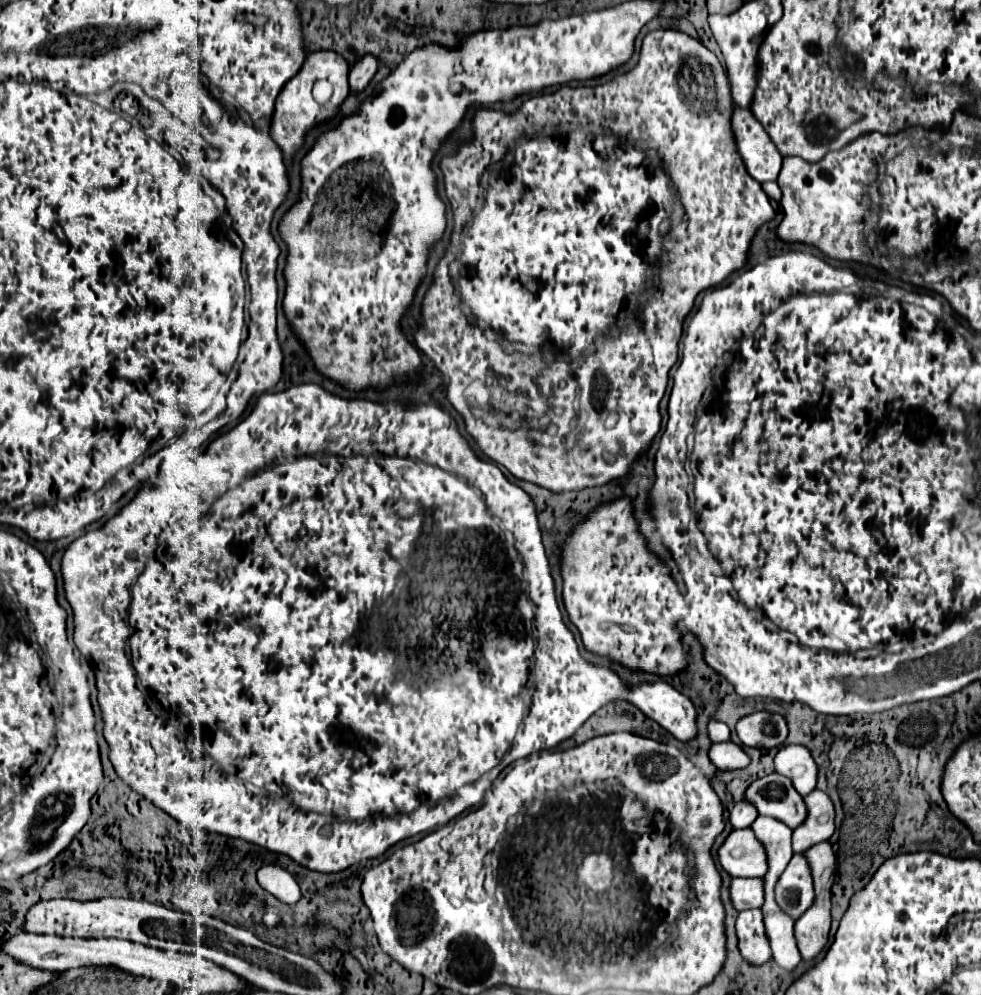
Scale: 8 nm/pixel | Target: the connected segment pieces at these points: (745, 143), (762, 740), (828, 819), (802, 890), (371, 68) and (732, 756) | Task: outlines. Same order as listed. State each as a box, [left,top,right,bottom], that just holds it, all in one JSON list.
[[732,110,782,184],[736,712,788,748],[792,790,834,852],[774,854,814,920],[348,58,378,94],[710,742,750,770]]

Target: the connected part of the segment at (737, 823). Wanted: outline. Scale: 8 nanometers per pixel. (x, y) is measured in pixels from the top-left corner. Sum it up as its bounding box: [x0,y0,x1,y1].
[730,800,756,828]

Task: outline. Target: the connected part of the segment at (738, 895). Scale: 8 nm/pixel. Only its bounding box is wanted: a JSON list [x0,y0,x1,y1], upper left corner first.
[730,878,764,912]

